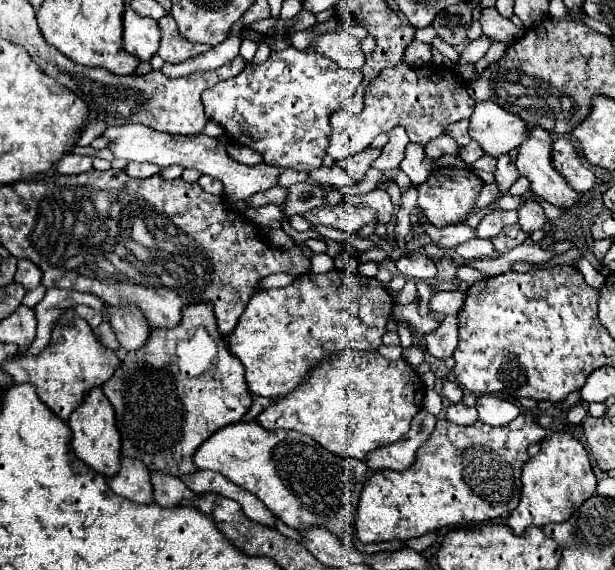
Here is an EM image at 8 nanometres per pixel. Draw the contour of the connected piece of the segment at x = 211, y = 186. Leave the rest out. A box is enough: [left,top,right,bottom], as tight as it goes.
[197,175,223,195]

